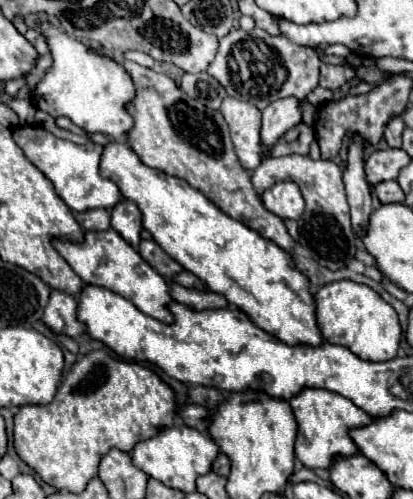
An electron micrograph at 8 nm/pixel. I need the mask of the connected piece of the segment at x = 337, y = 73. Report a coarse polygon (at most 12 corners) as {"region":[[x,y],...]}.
{"region":[[323,64],[319,86],[337,90],[351,78],[353,68]]}

